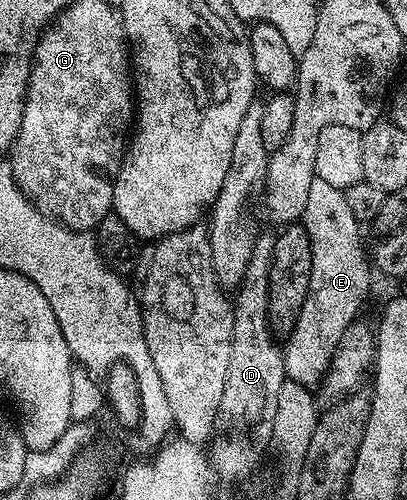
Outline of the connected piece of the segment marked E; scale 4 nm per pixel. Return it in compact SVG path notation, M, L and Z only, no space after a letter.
M313 178L309 182L309 199L301 217L303 229L309 234L313 250L313 270L309 278L309 294L295 328L286 337L287 346L282 353L286 379L315 390L323 383L330 365L334 347L341 334L360 315L363 303L368 303L372 265L363 253L363 236L359 220L349 210L347 193L329 182Z

